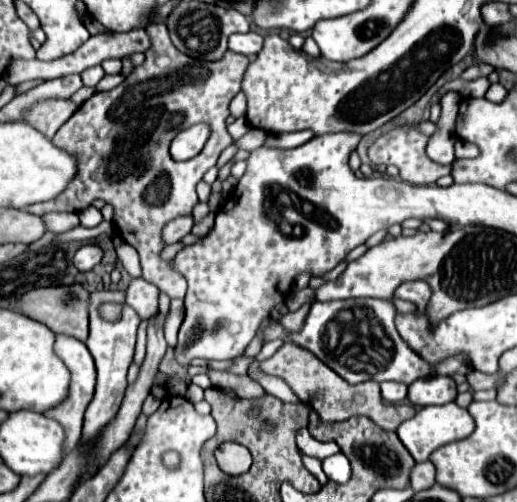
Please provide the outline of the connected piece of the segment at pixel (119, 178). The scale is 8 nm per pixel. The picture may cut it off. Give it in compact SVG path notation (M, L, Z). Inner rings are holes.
M155 23L155 25L149 25L147 29L149 29L149 35L153 35L153 47L145 53L147 57L145 63L135 67L135 71L119 87L105 91L105 93L95 93L93 97L89 97L53 137L53 143L79 155L77 179L73 179L73 183L57 199L29 205L27 211L39 217L51 211L69 213L73 211L75 197L99 197L111 203L115 207L113 223L117 225L119 235L129 245L133 245L141 257L143 279L155 283L161 289L169 285L169 297L183 297L187 289L187 281L173 267L173 259L171 261L161 259L161 251L165 249L161 231L165 223L177 217L183 217L183 215L191 215L193 207L197 205L197 193L195 193L197 183L217 163L217 157L221 155L221 151L233 143L231 135L227 133L225 119L229 117L229 101L241 91L241 81L251 61L249 57L235 53L235 51L227 51L223 59L213 61L213 63L191 59L185 53L181 53L179 49L175 49L175 45L171 43L167 35L167 25ZM195 123L211 125L211 137L205 143L205 149L189 161L181 161L181 163L173 161L169 155L169 145L173 137L181 129L187 129Z

